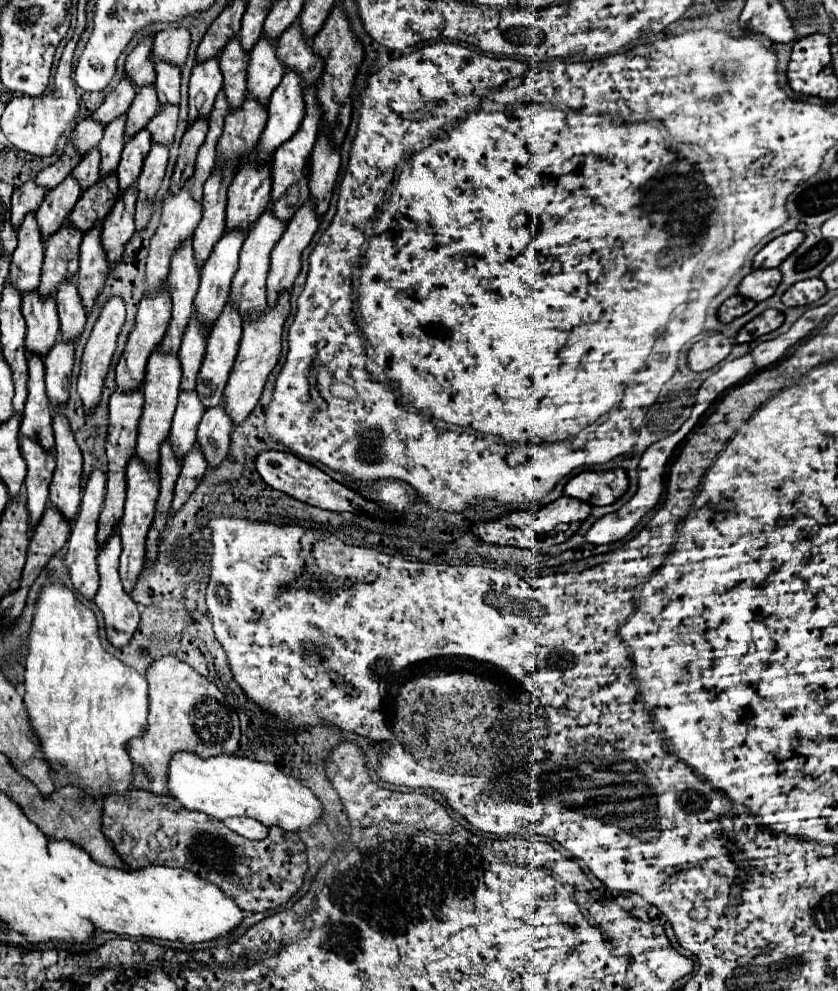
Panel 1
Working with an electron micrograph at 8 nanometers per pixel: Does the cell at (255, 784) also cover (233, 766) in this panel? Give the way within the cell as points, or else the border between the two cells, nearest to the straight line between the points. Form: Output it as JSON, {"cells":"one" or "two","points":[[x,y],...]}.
{"cells":"one","points":[[243,777]]}

